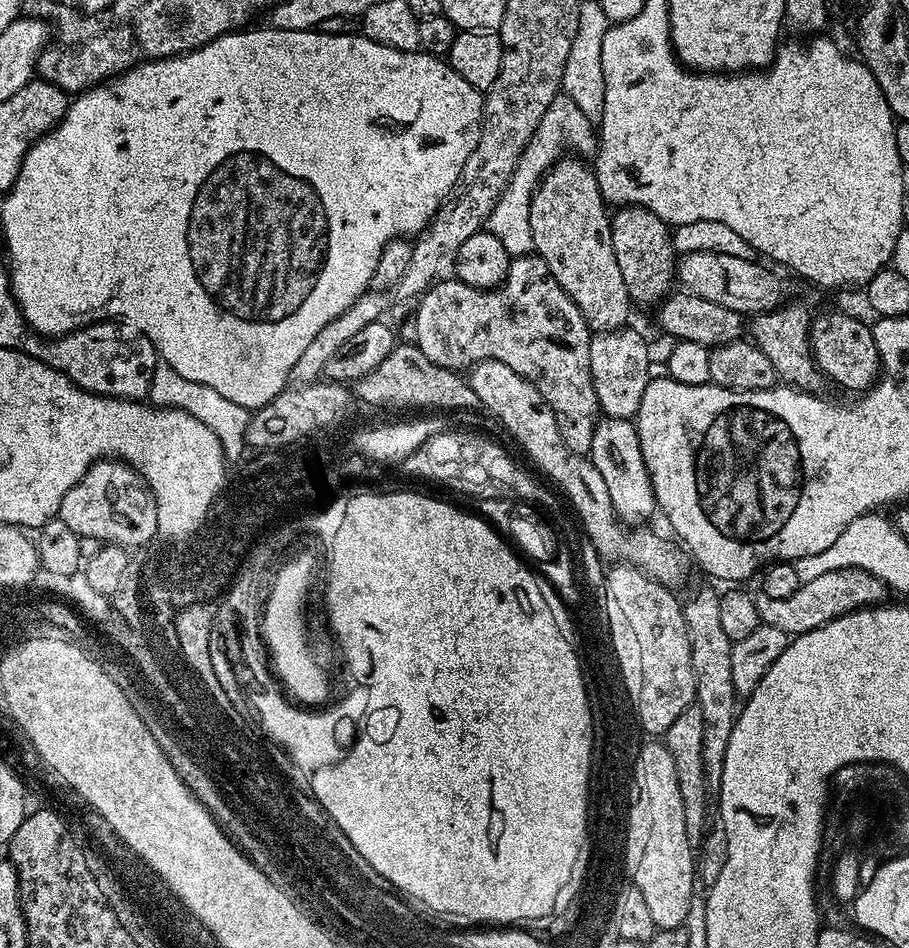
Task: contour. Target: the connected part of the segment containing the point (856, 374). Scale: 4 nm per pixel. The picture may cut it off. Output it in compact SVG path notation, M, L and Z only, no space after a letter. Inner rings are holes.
M832 312L829 316L820 316L817 320L815 317L811 321L810 339L817 368L827 377L829 375L837 380L842 387L867 390L881 375L880 355L872 337L872 329L867 323L864 325L844 312Z

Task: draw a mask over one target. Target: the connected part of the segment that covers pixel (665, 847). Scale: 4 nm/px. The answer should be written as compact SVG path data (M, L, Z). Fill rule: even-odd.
M641 743L637 751L634 775L639 799L645 805L648 834L646 847L639 859L637 873L631 884L642 890L642 899L650 909L650 915L653 916L657 929L679 928L690 910L690 898L698 888L698 860L694 855L694 845L690 842L690 838L686 838L686 814L682 807L682 790L678 790L678 770L674 770L674 758L667 743Z

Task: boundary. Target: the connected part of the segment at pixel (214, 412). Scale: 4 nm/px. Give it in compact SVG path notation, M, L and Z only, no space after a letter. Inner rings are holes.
M163 362L157 363L147 399L158 408L177 408L186 414L194 414L198 422L206 422L206 426L214 430L220 445L224 448L225 461L240 462L242 460L240 440L243 440L244 414L247 408L238 406L238 402L230 402L230 398L222 398L218 390L210 390L210 386L202 386L202 382L190 382L190 378L182 378L178 370Z

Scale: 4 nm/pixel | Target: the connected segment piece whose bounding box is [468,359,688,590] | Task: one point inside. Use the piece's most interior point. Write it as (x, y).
(512, 398)

